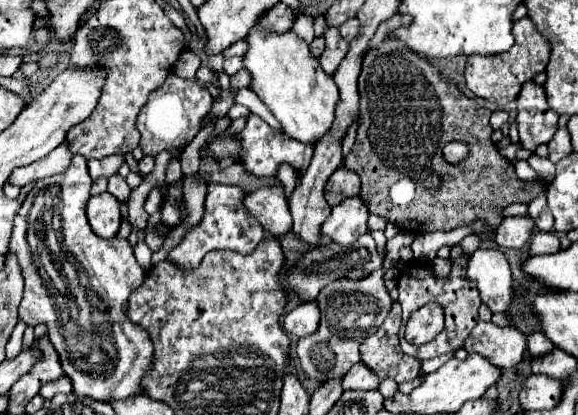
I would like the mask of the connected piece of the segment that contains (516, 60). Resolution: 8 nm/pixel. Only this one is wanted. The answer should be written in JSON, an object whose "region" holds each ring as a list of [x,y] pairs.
{"region":[[[522,18],[522,20],[514,22],[512,34],[514,34],[516,42],[508,52],[494,54],[494,56],[478,56],[476,54],[476,56],[468,56],[468,60],[466,60],[466,70],[464,70],[466,86],[476,96],[480,96],[496,106],[506,106],[508,102],[516,100],[522,84],[532,80],[538,72],[544,72],[544,68],[548,64],[548,56],[550,56],[550,44],[536,30],[536,26],[532,24],[530,18]]]}

